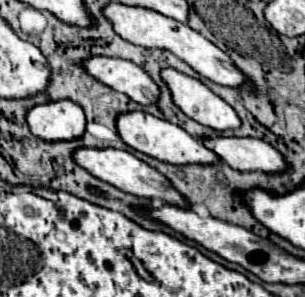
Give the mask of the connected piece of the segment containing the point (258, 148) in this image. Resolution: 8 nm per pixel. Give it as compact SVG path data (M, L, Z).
M208 137L200 139L210 151L214 151L226 165L236 171L284 171L284 157L266 141L256 137Z

